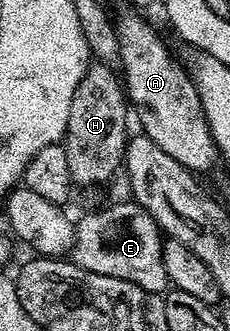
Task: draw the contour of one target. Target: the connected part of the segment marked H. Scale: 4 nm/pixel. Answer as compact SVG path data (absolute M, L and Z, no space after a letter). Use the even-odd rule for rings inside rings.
M90 62L71 97L63 146L67 153L67 169L71 169L71 177L78 188L97 187L123 167L131 107L122 80L113 70L108 63Z

